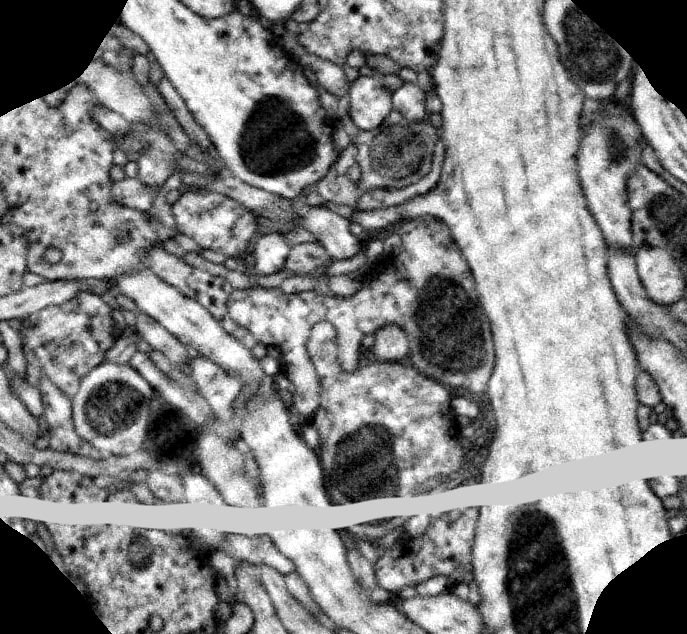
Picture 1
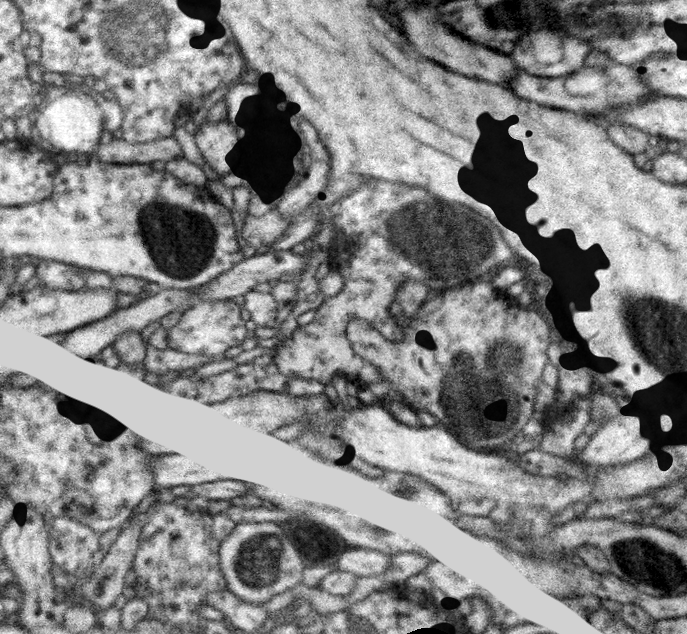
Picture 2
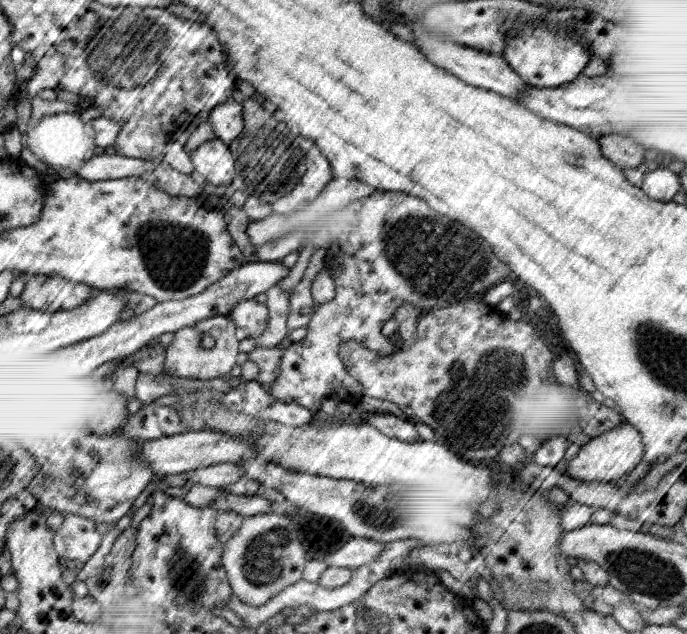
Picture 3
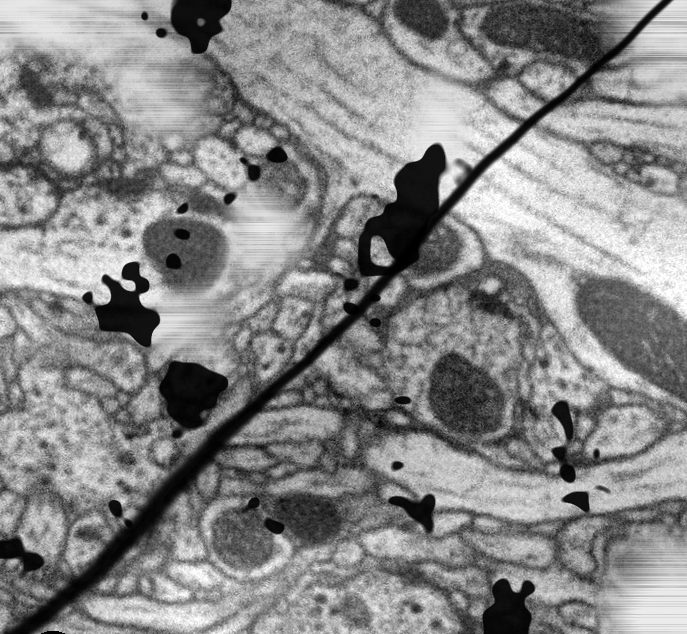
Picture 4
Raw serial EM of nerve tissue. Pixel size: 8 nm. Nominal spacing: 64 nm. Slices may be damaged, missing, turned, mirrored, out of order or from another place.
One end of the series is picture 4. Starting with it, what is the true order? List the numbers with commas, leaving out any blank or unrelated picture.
4, 1, 2, 3

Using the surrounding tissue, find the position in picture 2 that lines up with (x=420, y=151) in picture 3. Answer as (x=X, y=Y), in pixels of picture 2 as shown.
(x=425, y=141)

